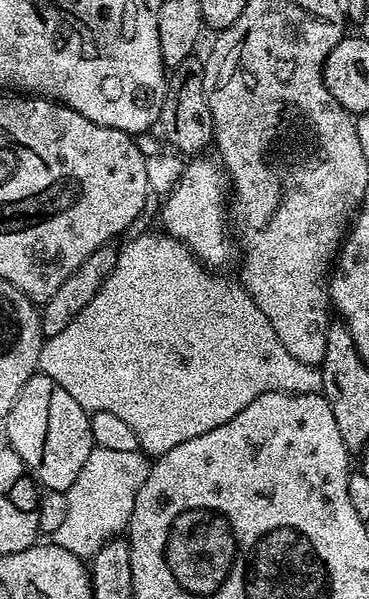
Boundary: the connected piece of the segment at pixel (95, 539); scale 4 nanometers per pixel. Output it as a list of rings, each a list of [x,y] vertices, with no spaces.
[[[159,231],[156,232],[148,232],[145,236],[136,236],[133,240],[126,241],[124,245],[119,245],[114,270],[110,270],[110,274],[102,282],[98,294],[94,294],[94,298],[90,298],[90,302],[76,315],[74,322],[70,322],[70,326],[66,326],[66,330],[58,330],[58,334],[47,337],[40,351],[39,371],[43,375],[54,378],[54,382],[58,382],[58,386],[62,386],[66,390],[66,394],[70,394],[70,398],[74,398],[74,402],[78,402],[78,406],[82,406],[85,412],[89,414],[105,412],[122,418],[122,422],[126,422],[126,426],[130,426],[130,430],[134,430],[134,434],[138,434],[138,442],[140,443],[139,452],[123,452],[122,450],[93,447],[90,458],[86,458],[86,466],[82,466],[78,478],[74,478],[74,486],[68,488],[66,518],[62,521],[62,526],[58,526],[58,530],[51,532],[50,540],[51,543],[62,546],[62,550],[70,550],[70,554],[81,558],[95,556],[101,546],[108,543],[109,540],[117,539],[127,529],[128,519],[134,510],[134,502],[138,498],[138,490],[142,490],[142,482],[146,482],[148,477],[150,460],[144,457],[146,452],[149,452],[149,457],[152,458],[166,454],[170,450],[174,450],[174,446],[182,446],[182,442],[190,442],[190,438],[198,438],[198,434],[206,434],[206,430],[214,430],[214,426],[222,426],[222,422],[230,422],[230,418],[234,418],[234,414],[238,414],[238,410],[246,410],[246,406],[250,406],[250,402],[254,402],[254,398],[267,392],[319,393],[324,386],[319,367],[298,362],[298,358],[294,358],[294,354],[290,354],[290,350],[286,350],[286,346],[282,346],[282,342],[278,342],[278,334],[274,334],[274,326],[270,326],[266,314],[262,314],[262,310],[258,310],[258,306],[243,286],[236,282],[231,284],[230,281],[220,277],[223,275],[205,268],[181,240],[176,240],[167,234],[161,234]]]

